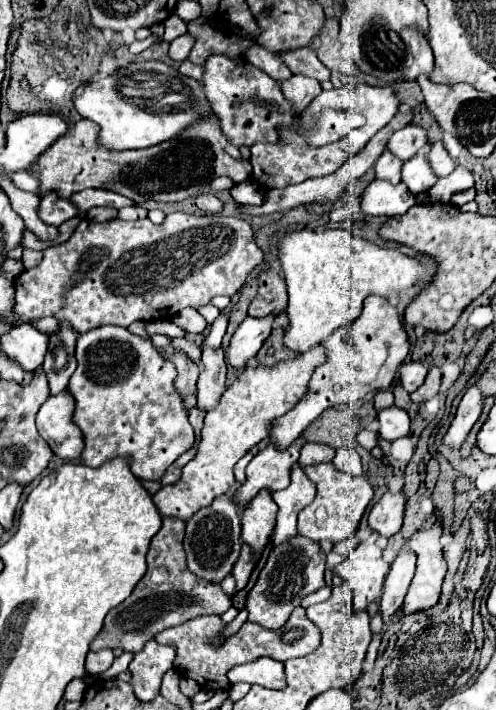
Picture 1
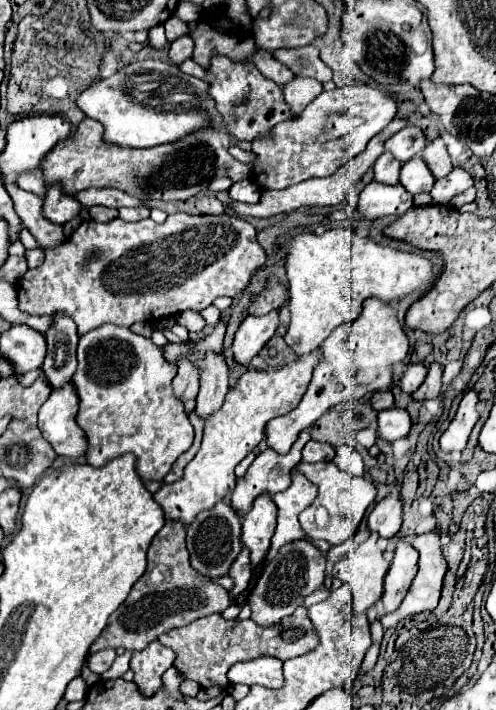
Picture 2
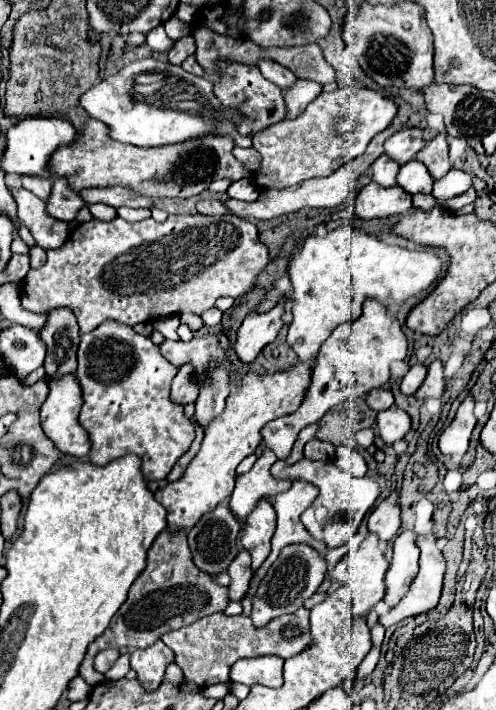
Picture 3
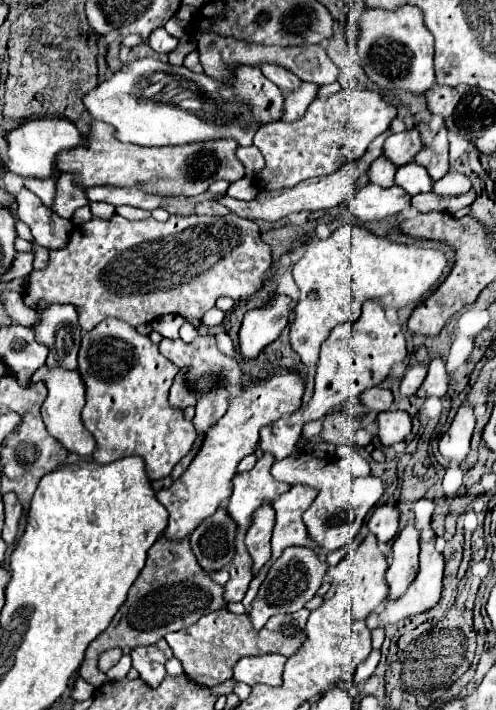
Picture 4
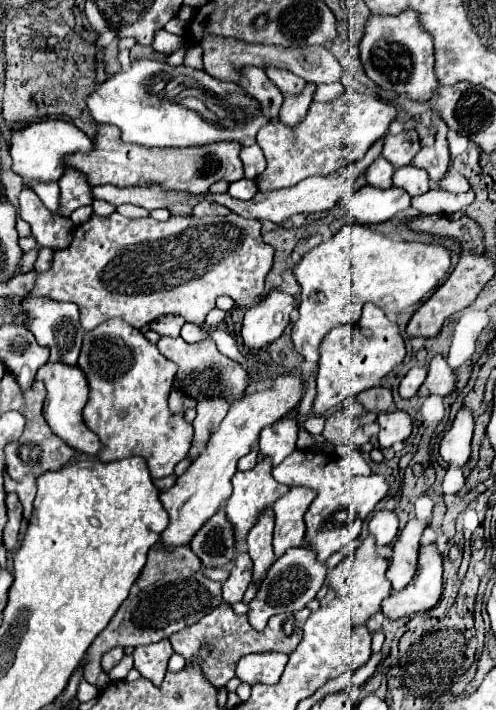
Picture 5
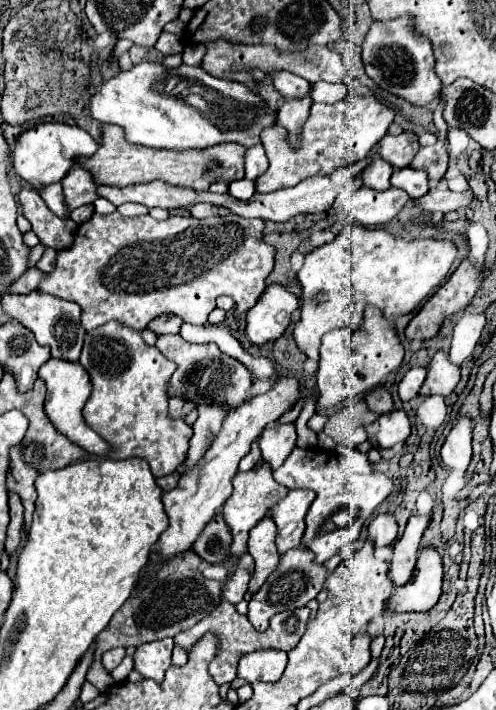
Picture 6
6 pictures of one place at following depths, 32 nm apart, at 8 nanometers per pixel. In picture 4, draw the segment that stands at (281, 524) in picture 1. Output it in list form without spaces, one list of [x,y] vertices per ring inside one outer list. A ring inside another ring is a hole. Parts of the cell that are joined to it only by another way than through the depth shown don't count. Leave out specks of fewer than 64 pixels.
[[[294,484],[286,494],[280,494],[280,496],[272,502],[272,506],[274,506],[276,513],[276,523],[271,539],[272,556],[260,570],[259,574],[254,576],[254,579],[250,582],[248,592],[246,592],[244,600],[242,600],[244,608],[250,608],[250,604],[252,604],[252,600],[254,600],[254,596],[256,596],[256,592],[258,592],[270,566],[281,556],[282,552],[284,552],[284,548],[288,548],[288,546],[312,546],[312,548],[318,548],[318,544],[308,536],[306,526],[304,526],[304,522],[302,522],[302,514],[304,514],[304,510],[314,502],[316,494],[318,494],[318,492],[316,492],[316,488],[312,488],[312,486]]]

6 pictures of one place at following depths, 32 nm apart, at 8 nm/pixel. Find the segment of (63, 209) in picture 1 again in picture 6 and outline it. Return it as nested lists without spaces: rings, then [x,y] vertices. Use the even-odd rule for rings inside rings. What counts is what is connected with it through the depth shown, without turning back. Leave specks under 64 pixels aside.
[[[72,166],[68,170],[68,176],[64,176],[62,180],[62,190],[68,210],[74,210],[84,204],[92,204],[98,198],[92,176],[80,166]]]

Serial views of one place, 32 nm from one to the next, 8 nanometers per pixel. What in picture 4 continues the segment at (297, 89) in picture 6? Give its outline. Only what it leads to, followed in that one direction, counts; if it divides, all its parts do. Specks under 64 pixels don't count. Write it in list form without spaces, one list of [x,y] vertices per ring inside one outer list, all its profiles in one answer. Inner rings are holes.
[[[262,64],[260,70],[262,70],[262,74],[264,74],[268,80],[272,80],[272,82],[274,82],[280,90],[284,90],[284,92],[290,92],[290,90],[298,88],[300,82],[302,82],[302,80],[300,80],[298,76],[294,76],[290,70],[280,68],[280,66],[276,66],[276,64]]]

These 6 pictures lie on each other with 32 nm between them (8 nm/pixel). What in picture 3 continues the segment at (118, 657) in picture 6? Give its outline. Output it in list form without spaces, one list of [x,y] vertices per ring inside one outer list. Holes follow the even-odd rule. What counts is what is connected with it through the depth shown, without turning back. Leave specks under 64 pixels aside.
[[[104,650],[104,652],[100,652],[96,658],[94,658],[94,670],[96,672],[106,672],[114,662],[116,662],[116,658],[118,658],[118,650]]]

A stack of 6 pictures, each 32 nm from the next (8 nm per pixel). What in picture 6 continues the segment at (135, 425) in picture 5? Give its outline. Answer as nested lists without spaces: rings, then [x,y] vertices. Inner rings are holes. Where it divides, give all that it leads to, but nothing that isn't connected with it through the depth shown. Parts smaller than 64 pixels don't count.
[[[116,320],[86,332],[78,362],[88,372],[92,384],[92,394],[84,406],[84,420],[112,448],[102,458],[120,460],[140,456],[148,462],[156,478],[172,474],[186,460],[192,438],[192,426],[168,416],[168,380],[176,364],[162,356],[156,346],[144,344],[140,332],[124,328]]]

